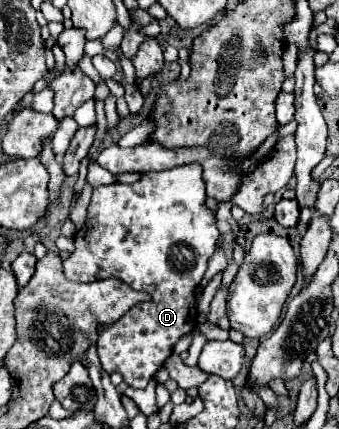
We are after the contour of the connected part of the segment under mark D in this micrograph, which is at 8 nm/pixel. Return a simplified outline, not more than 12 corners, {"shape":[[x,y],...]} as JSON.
{"shape":[[197,163],[93,189],[65,277],[151,301],[97,327],[145,389],[197,325],[219,229]]}

